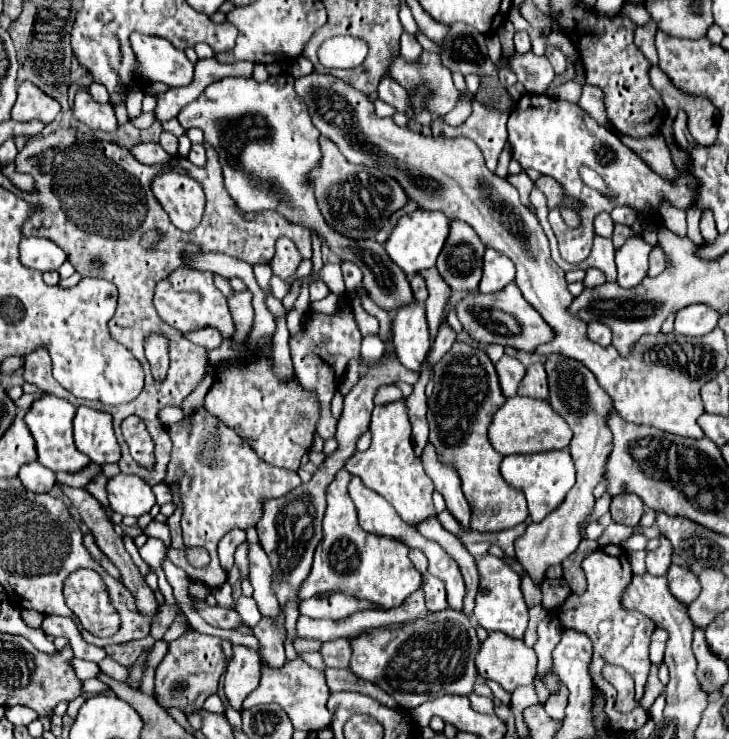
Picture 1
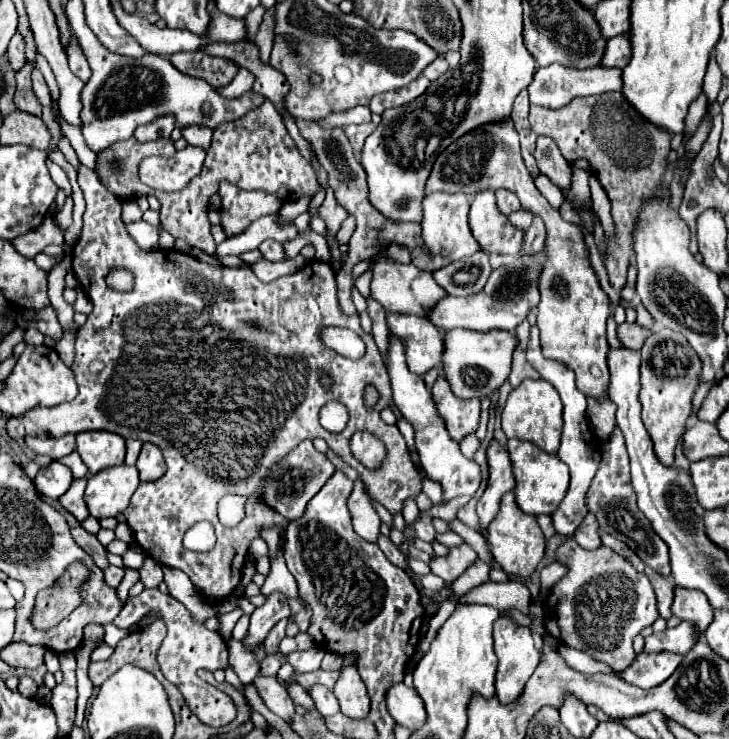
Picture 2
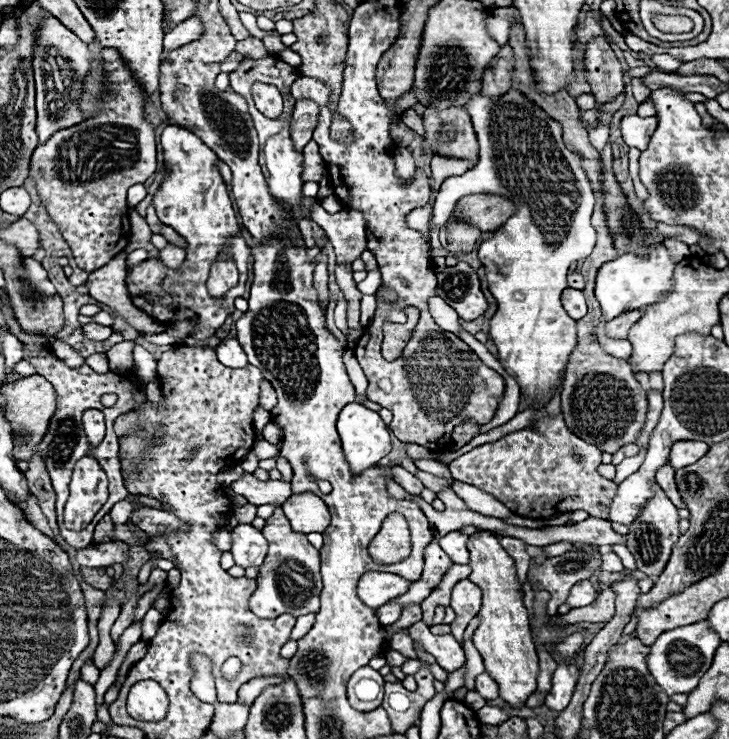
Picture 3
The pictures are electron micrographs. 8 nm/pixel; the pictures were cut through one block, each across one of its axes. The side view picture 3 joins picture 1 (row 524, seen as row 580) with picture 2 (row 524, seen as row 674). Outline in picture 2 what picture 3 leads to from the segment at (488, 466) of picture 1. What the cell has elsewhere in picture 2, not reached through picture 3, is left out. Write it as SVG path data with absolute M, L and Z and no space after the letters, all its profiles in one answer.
M508 492L500 504L500 512L496 516L496 520L488 526L488 536L486 536L488 544L490 544L490 552L494 556L496 566L500 566L506 574L510 576L518 576L518 578L530 578L536 572L538 562L544 558L544 534L536 522L534 516L528 516L524 512L520 512L514 494Z

